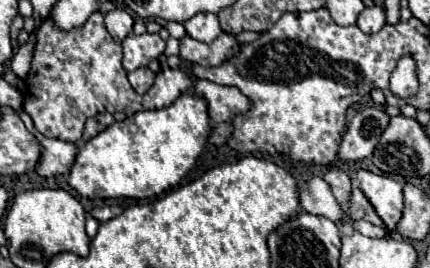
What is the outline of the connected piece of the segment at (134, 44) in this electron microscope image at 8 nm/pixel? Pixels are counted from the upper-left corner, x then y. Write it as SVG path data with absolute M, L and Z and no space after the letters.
M130 33L122 41L124 49L124 59L122 65L126 71L136 71L138 67L146 67L152 59L160 57L166 49L166 41L162 41L160 35L144 33L144 35L134 35Z

